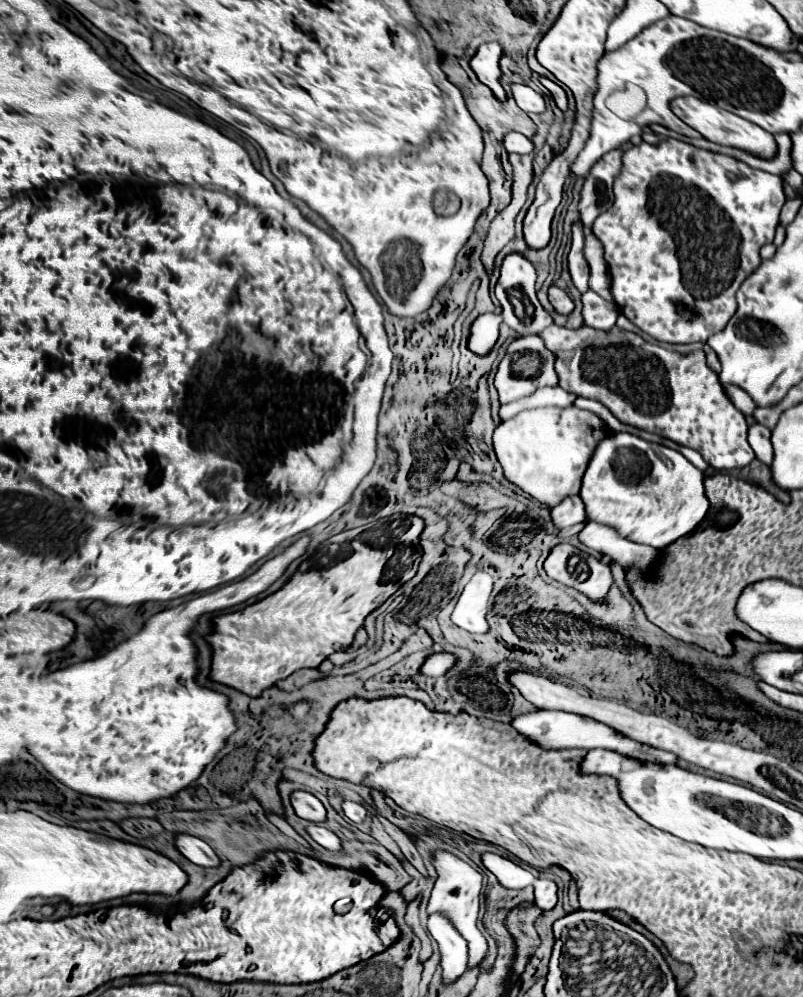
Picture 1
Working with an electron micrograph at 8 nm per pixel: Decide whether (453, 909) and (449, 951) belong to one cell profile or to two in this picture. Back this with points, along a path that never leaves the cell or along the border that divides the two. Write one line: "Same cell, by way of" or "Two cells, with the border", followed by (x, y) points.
Two cells, with the border (429, 918), (443, 917), (446, 921), (452, 922), (453, 928), (458, 930), (461, 938), (464, 938), (468, 944), (468, 956), (466, 957), (468, 969)

